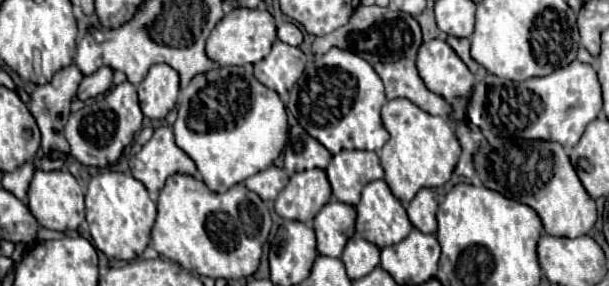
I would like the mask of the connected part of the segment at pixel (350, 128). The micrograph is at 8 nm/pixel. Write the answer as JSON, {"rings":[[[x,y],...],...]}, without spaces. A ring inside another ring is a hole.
{"rings":[[[332,47],[314,61],[314,73],[304,73],[304,83],[292,87],[288,109],[306,133],[330,153],[338,153],[340,149],[380,151],[390,137],[380,119],[384,103],[384,85],[374,67],[352,51]]]}

